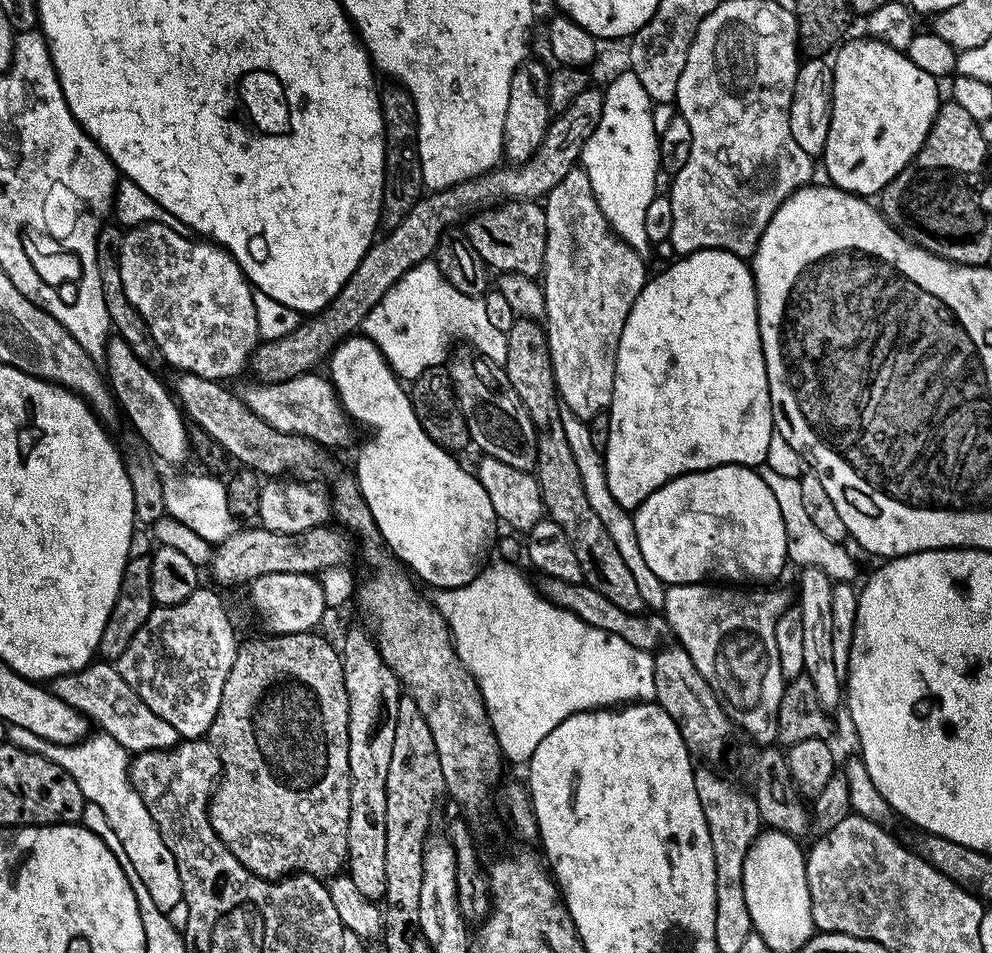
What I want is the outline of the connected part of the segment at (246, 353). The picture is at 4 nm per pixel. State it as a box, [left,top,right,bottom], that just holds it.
[120,223,261,382]

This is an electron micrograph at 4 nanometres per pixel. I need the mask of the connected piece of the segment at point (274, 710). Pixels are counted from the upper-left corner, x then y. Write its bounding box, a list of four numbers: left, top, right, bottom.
[207,631,350,881]

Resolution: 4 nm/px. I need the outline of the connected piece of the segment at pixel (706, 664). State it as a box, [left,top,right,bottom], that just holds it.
[662,582,790,746]

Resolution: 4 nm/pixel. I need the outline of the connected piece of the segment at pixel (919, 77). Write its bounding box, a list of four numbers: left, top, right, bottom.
[822,39,942,198]

